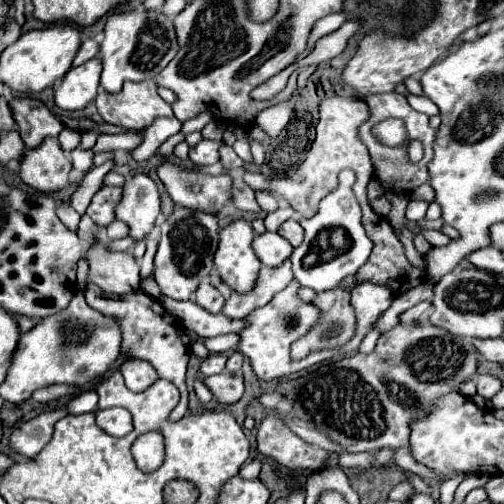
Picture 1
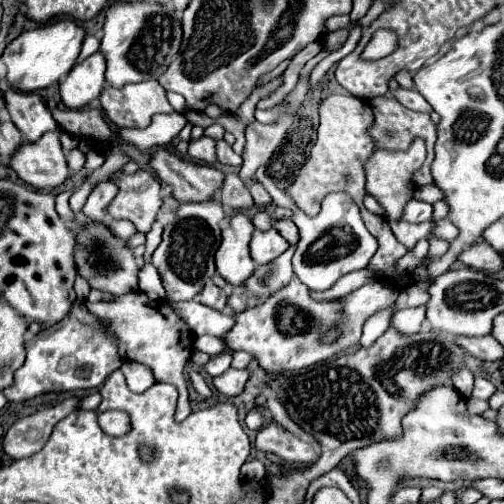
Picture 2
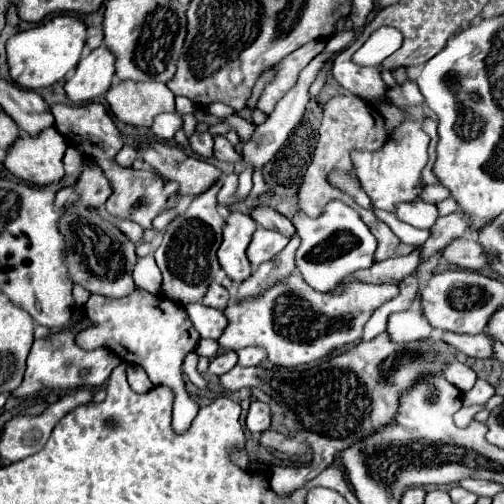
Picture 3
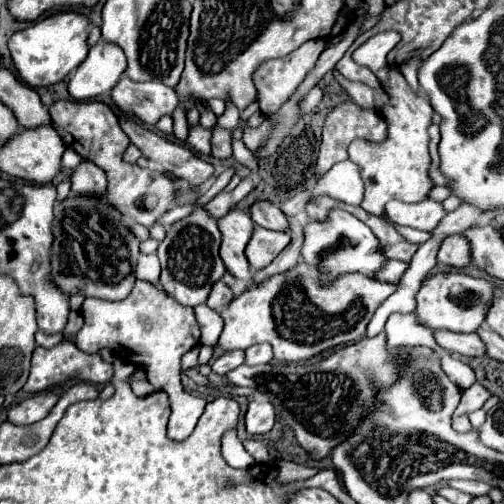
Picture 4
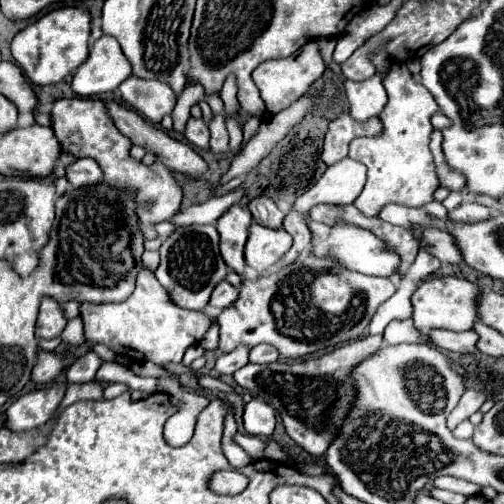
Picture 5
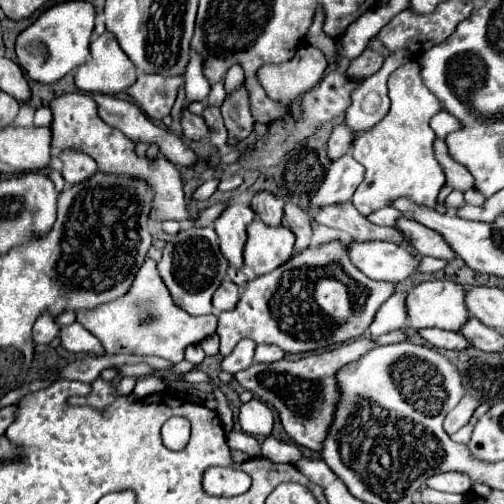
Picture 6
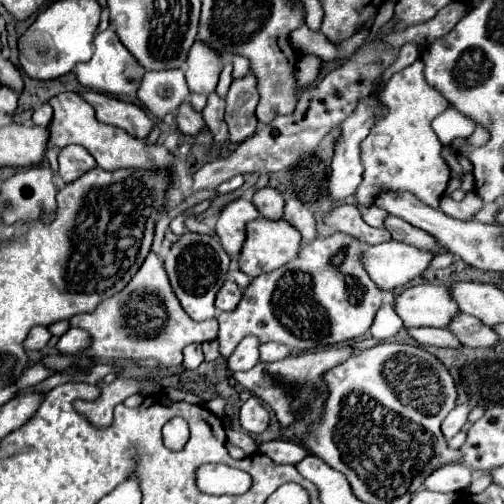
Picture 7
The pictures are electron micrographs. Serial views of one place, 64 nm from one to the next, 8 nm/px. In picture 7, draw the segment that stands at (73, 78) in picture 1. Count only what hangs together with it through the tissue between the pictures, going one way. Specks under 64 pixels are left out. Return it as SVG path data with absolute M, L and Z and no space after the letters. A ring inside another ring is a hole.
M112 28L100 32L94 38L94 56L76 66L76 76L78 82L88 88L88 90L96 90L96 92L106 92L112 96L136 96L136 90L142 84L144 78L144 66L130 54L130 50L120 42L120 38L116 36L116 32Z

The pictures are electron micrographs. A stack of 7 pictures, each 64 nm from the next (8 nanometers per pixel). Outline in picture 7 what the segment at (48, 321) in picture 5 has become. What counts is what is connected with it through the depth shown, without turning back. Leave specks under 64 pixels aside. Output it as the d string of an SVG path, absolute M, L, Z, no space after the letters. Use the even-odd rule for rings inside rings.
M36 326L36 328L32 328L32 332L28 334L28 338L24 340L24 350L26 352L30 352L30 350L42 350L46 344L48 344L48 340L50 340L50 332L48 332L48 328L44 328L44 326Z

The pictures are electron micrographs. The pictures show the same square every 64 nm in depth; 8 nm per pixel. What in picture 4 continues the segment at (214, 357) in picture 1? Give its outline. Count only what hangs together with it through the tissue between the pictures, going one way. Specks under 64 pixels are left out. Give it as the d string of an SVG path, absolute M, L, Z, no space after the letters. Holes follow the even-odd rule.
M244 350L224 352L224 354L212 364L212 372L216 372L216 374L228 374L230 370L238 368L240 364L244 364Z

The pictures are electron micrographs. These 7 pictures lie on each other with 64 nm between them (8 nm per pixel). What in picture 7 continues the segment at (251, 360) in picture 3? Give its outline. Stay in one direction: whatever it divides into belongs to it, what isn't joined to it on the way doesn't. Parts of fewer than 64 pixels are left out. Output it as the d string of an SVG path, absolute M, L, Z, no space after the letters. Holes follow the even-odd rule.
M266 342L266 344L262 344L262 348L260 348L260 360L264 360L264 362L274 362L274 360L280 360L280 358L284 358L286 354L290 354L292 350L288 348L288 346L284 346L284 344L278 344L278 342Z

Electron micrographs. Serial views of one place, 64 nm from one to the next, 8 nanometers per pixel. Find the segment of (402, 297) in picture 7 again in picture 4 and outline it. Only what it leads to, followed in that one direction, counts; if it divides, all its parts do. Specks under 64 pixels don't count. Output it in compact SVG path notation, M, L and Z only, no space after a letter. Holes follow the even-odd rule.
M436 274L428 278L422 288L416 294L416 318L422 326L428 326L432 330L444 328L452 332L476 332L476 328L482 324L486 308L490 300L494 298L496 290L488 280L472 278L466 274Z

